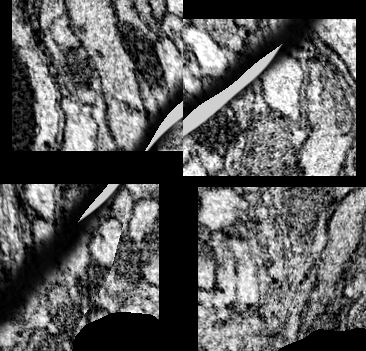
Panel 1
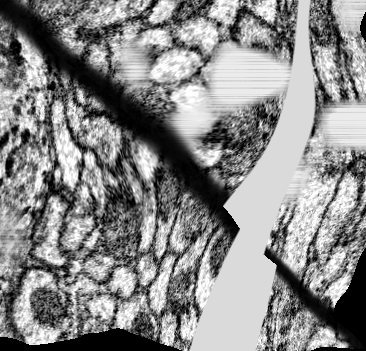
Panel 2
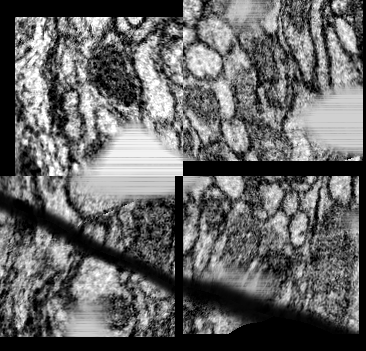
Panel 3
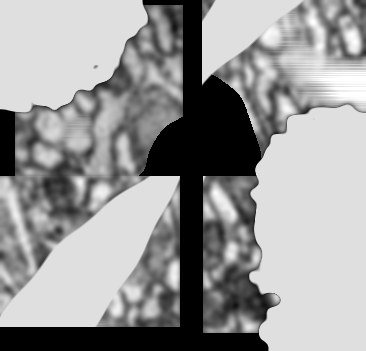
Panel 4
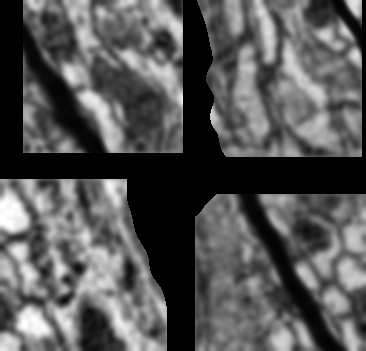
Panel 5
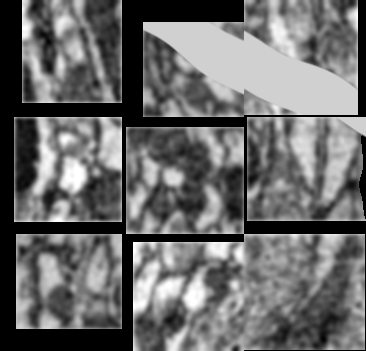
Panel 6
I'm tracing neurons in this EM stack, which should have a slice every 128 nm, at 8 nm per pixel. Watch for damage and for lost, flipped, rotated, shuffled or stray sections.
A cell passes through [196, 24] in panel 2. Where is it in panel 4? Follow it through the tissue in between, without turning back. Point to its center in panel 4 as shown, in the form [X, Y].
[40, 153]

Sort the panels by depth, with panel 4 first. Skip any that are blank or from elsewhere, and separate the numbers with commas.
4, 2, 3, 5, 6, 1

